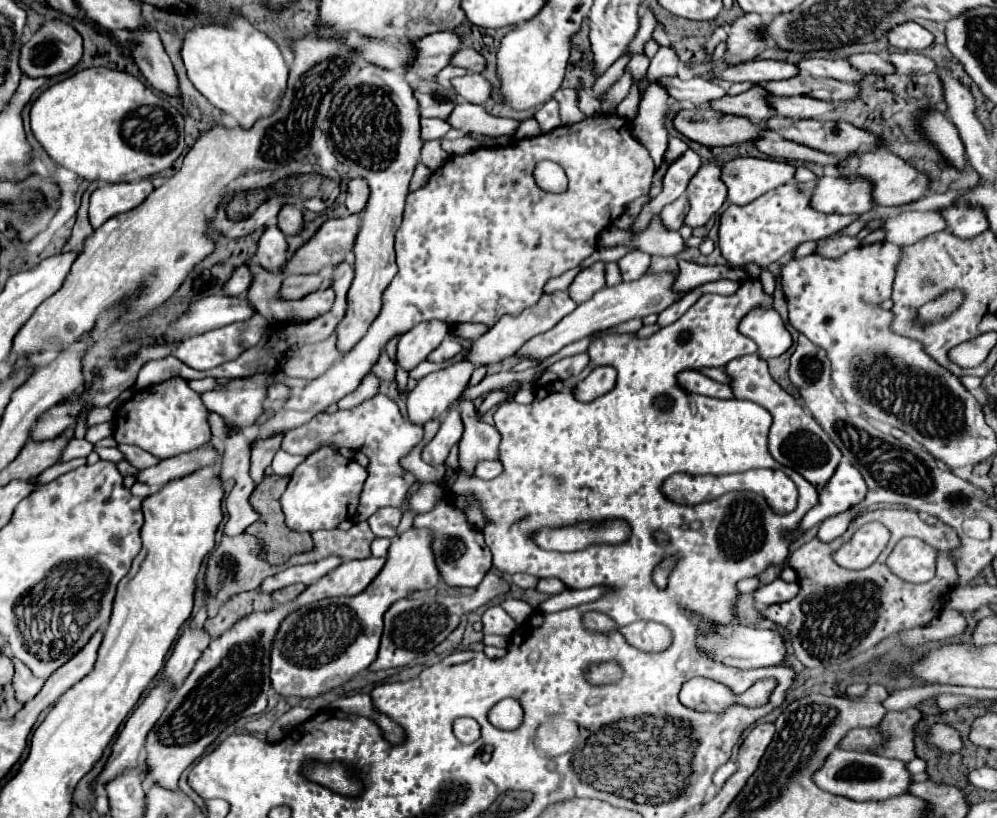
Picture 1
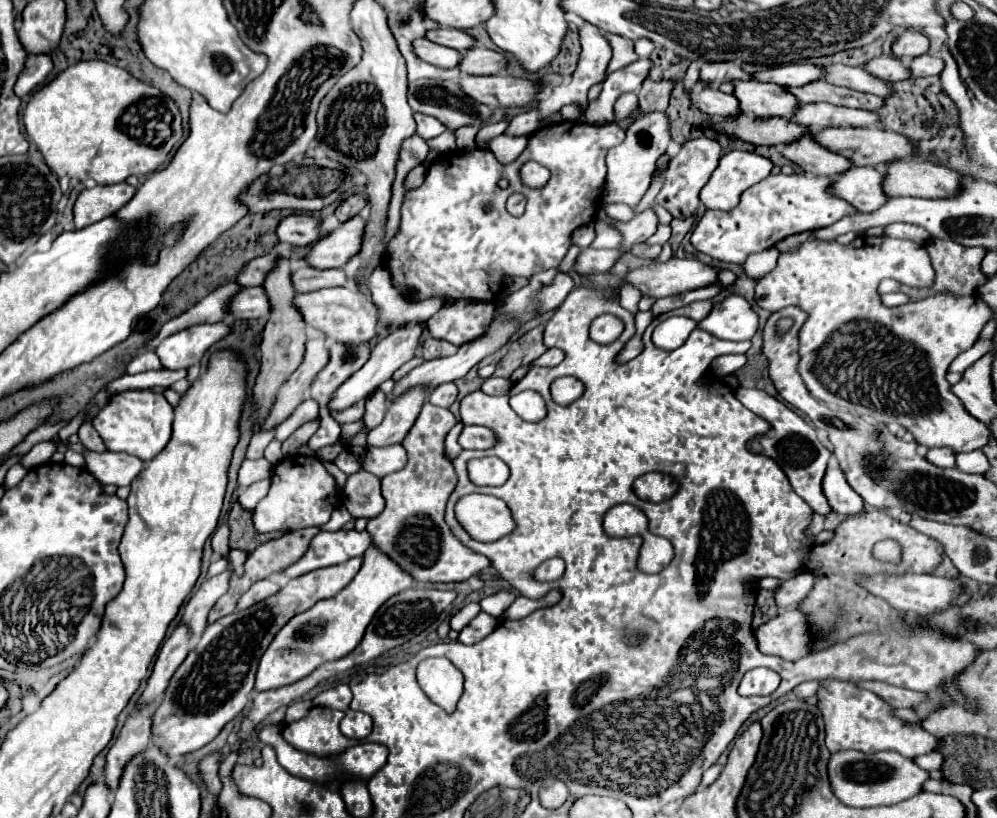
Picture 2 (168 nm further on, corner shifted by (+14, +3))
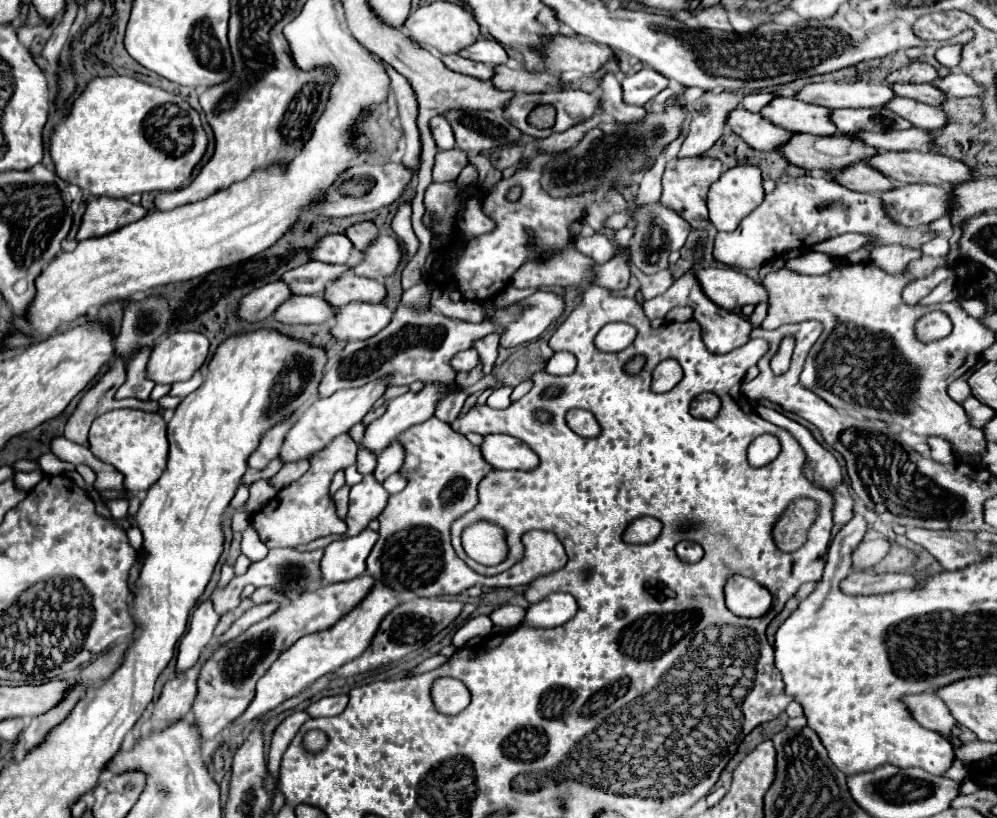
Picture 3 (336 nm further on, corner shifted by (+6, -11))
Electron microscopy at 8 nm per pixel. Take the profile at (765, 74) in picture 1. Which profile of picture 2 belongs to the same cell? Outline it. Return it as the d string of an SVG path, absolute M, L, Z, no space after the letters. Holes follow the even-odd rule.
M782 64L752 74L758 82L774 82L780 86L802 86L822 78L822 70L812 64Z

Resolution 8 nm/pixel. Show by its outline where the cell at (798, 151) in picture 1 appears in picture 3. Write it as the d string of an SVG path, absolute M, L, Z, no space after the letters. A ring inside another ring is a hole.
M852 164L852 168L846 168L844 172L834 174L838 180L856 192L870 192L870 194L884 194L896 188L896 180L884 176L880 170L868 164Z

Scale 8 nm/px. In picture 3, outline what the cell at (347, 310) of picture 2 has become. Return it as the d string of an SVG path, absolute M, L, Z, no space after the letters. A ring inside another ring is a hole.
M352 302L336 314L336 324L332 328L332 336L336 336L338 340L366 340L366 338L378 334L382 328L386 328L386 324L390 320L392 320L392 310L384 304L374 304L374 306L366 304L366 306L362 306L360 302Z

